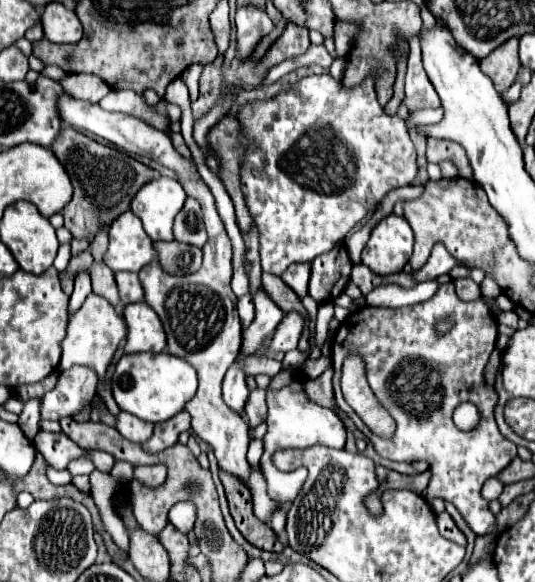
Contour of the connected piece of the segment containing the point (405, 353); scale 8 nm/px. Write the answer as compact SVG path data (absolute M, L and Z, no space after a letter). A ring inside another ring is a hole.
M452 283L440 285L438 293L432 299L410 305L410 307L398 307L398 309L370 307L370 305L360 307L354 313L350 313L350 317L340 325L340 329L336 329L336 333L332 337L332 363L334 363L332 387L334 387L336 405L372 441L372 445L380 457L392 459L392 461L420 461L420 459L428 461L432 479L422 495L428 501L434 497L440 497L444 501L454 503L454 507L460 511L460 515L464 517L464 521L476 535L492 535L494 527L496 527L496 523L494 523L496 519L488 509L488 501L484 501L480 495L484 481L494 477L496 473L500 473L516 457L516 445L512 445L508 439L504 439L504 435L500 433L500 429L494 421L494 407L498 401L496 389L484 381L484 367L490 359L490 353L496 347L496 337L498 337L496 319L492 317L492 313L484 305L484 301L476 299L476 301L466 303L466 301L458 299ZM440 319L454 321L450 331L446 331L446 333L436 331L436 323ZM352 351L358 351L364 357L368 385L372 387L380 405L396 421L396 431L390 439L380 439L378 435L372 435L372 431L368 431L368 427L364 427L364 421L356 415L356 411L342 397L340 367L342 367L344 357ZM464 401L474 403L482 415L480 425L472 431L460 431L452 421L452 411L456 409L456 405L460 405Z

